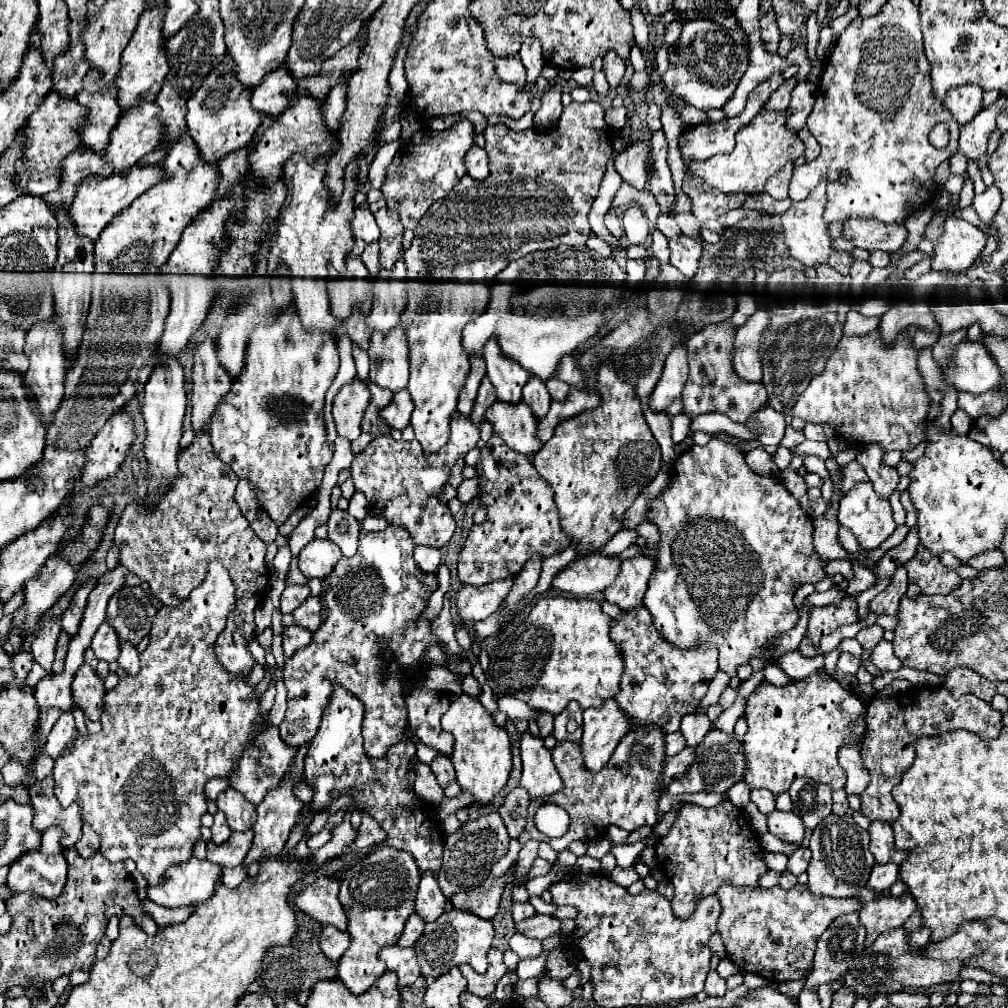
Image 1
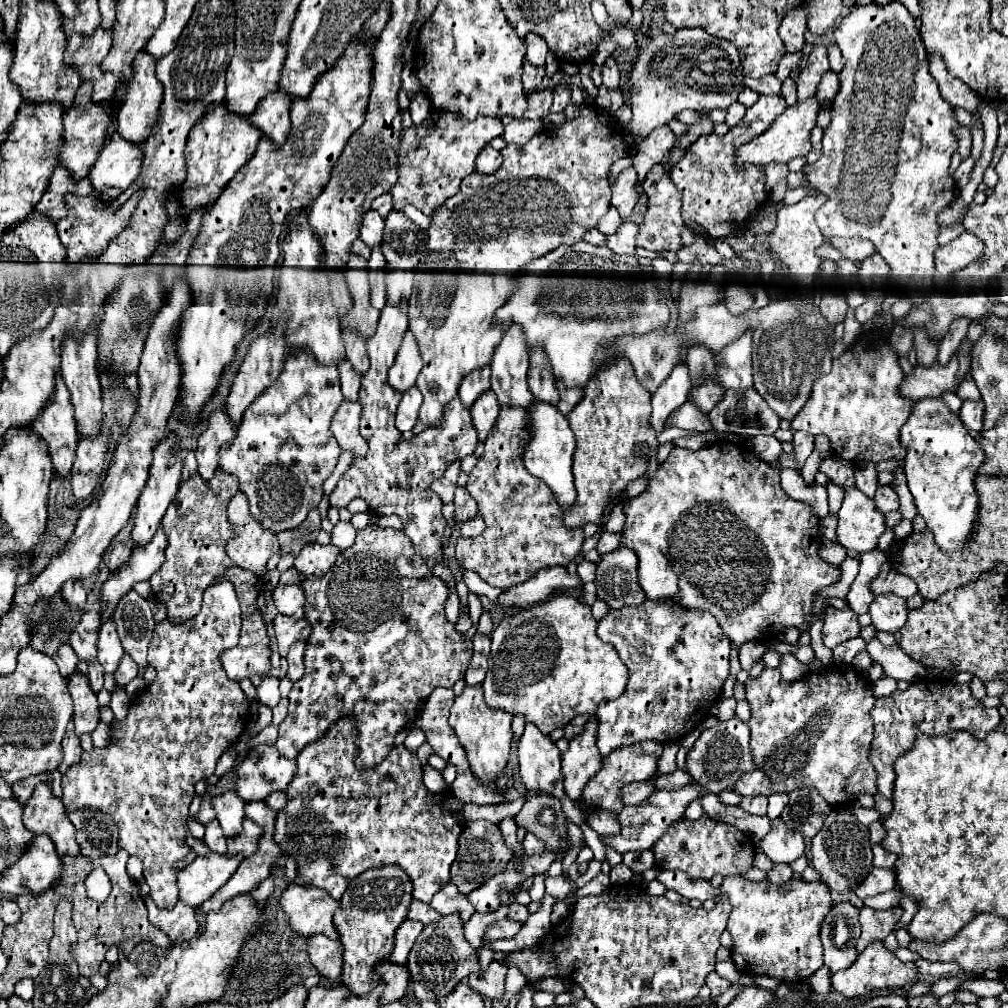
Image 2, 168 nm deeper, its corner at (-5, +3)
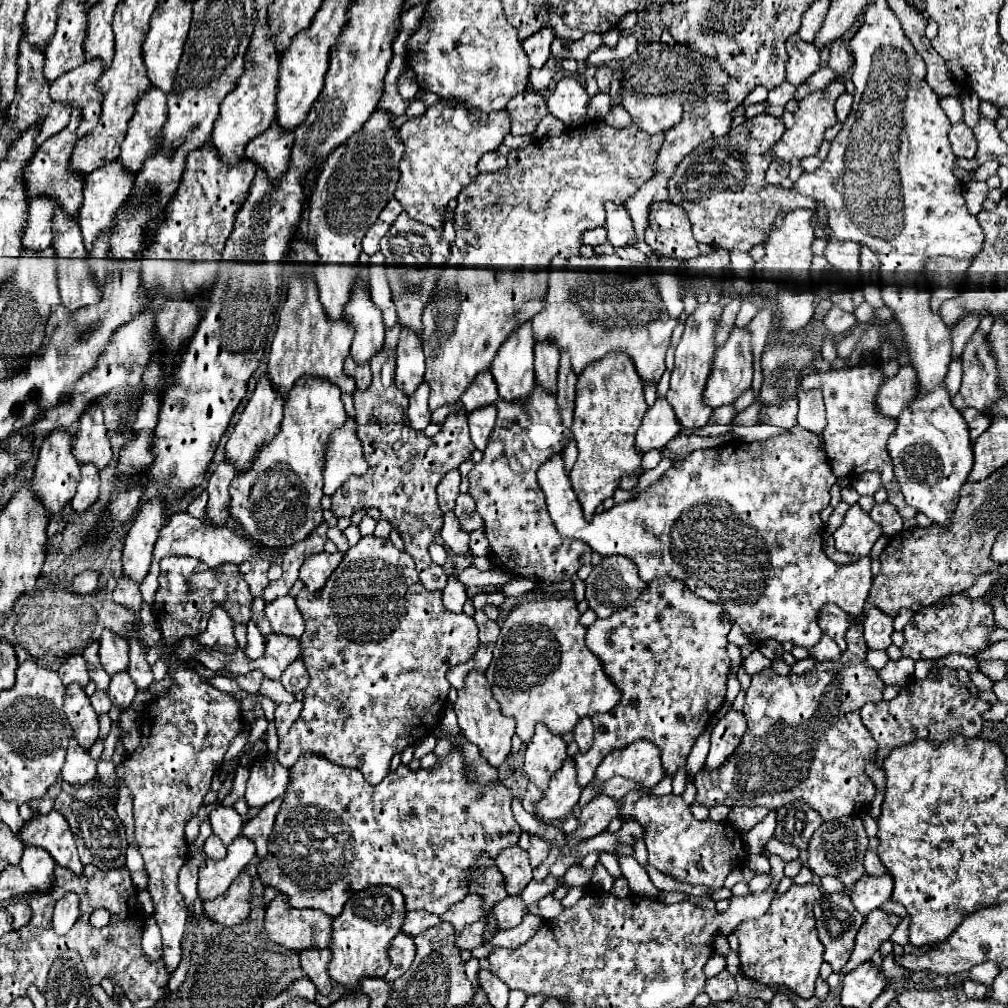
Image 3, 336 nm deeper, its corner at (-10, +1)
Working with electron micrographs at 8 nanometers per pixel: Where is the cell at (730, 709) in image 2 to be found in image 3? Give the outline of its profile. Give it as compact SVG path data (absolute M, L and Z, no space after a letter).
M706 729L704 733L698 737L694 747L692 747L691 752L688 755L686 769L692 775L695 775L704 767L710 749L710 735L711 731Z

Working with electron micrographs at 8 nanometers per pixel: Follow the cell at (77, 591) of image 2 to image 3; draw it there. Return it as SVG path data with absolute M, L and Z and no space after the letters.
M92 569L82 571L80 575L74 577L74 581L72 581L72 591L78 593L78 595L88 595L88 593L92 593L92 591L98 587L98 577L100 577L100 571L92 571Z

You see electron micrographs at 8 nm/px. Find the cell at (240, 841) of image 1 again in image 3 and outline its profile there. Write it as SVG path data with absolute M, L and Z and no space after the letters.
M278 797L278 801L272 801L270 805L266 805L266 809L260 809L260 813L254 819L250 819L242 829L242 833L256 843L258 857L264 857L268 851L266 841L268 841L268 835L272 833L274 817L276 817L282 801L284 801L284 797Z

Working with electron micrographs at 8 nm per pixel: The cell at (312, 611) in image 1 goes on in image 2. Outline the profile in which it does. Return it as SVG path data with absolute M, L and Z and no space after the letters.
M277 615L275 617L275 635L277 635L277 643L279 643L279 653L281 653L281 657L285 657L293 641L309 639L311 623L307 621L307 617L289 619L287 615Z

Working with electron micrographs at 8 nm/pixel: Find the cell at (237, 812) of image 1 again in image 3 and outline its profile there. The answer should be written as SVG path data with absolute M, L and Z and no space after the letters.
M224 805L212 809L208 815L208 821L212 825L212 833L220 837L224 845L230 845L240 835L244 825L242 817L232 807L224 807Z

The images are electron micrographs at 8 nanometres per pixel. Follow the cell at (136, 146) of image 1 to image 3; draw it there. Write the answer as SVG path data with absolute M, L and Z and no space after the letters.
M114 161L114 165L104 165L102 169L96 169L94 173L90 173L90 177L86 177L84 201L78 209L78 225L80 225L82 237L84 237L84 247L88 249L88 253L92 251L92 245L100 237L100 233L112 229L116 211L126 203L126 199L132 193L132 187L134 187L134 175L126 173L122 169L120 161Z

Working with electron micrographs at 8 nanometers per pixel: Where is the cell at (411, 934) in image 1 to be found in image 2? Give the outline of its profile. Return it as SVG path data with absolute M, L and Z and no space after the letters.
M407 919L399 929L397 929L397 935L395 935L395 949L391 953L391 961L395 963L405 963L407 961L407 955L415 943L415 939L419 937L423 925L417 923L417 921L411 921Z

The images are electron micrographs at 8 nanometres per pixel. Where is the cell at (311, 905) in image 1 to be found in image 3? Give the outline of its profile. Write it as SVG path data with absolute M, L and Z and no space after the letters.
M280 895L266 907L264 931L270 941L292 951L328 947L330 925L332 919L326 913L318 913L318 909L290 909Z

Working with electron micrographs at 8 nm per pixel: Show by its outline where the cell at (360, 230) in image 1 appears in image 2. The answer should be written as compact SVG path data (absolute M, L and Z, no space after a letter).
M367 211L363 215L363 221L361 221L361 233L359 237L369 245L369 247L375 247L381 243L383 239L383 217L377 213L377 211Z

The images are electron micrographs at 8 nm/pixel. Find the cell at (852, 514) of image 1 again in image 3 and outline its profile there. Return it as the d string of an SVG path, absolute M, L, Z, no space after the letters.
M852 505L842 521L842 525L832 533L836 539L836 549L852 555L870 555L876 539L880 537L878 525L870 521L870 515L860 509L860 505Z

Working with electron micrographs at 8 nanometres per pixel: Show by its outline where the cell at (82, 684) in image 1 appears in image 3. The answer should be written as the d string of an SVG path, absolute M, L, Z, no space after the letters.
M80 685L66 687L64 699L64 713L72 725L74 739L80 743L82 749L90 749L98 737L98 715L90 705L90 697L84 693Z

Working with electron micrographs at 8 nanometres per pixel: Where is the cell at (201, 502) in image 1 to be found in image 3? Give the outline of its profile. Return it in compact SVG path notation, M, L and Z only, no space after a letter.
M166 557L160 561L154 609L166 645L172 645L182 637L196 637L204 633L214 607L226 609L226 613L234 619L234 625L248 623L250 605L252 597L248 585L234 565L222 565L222 569L206 569L200 561L194 561L192 557Z

